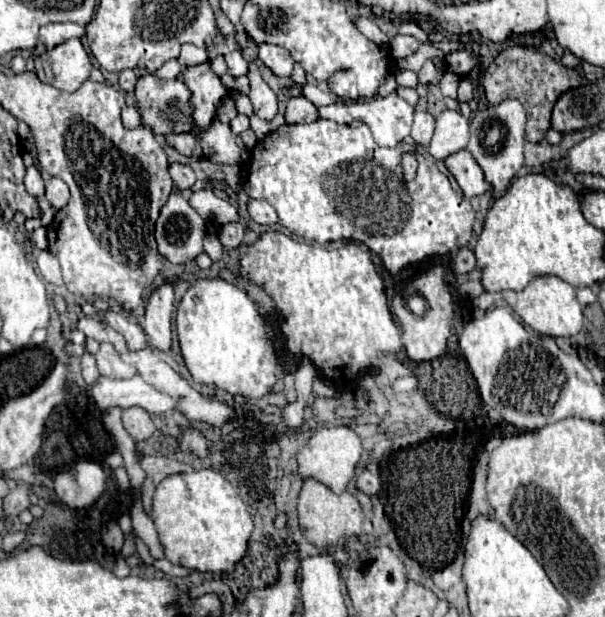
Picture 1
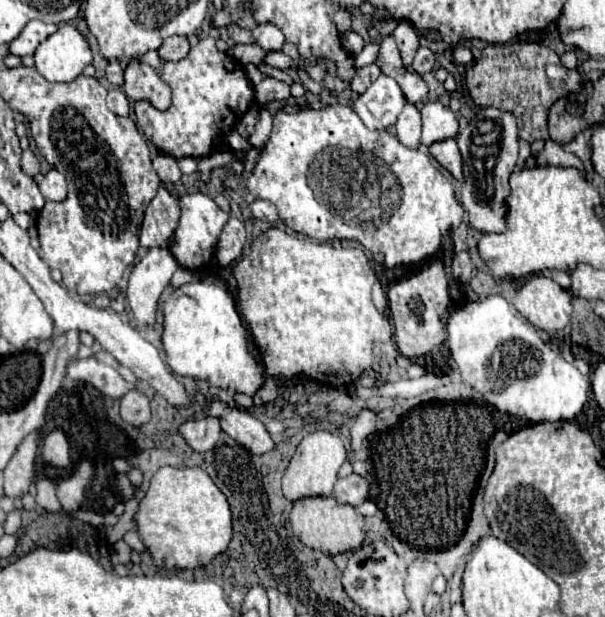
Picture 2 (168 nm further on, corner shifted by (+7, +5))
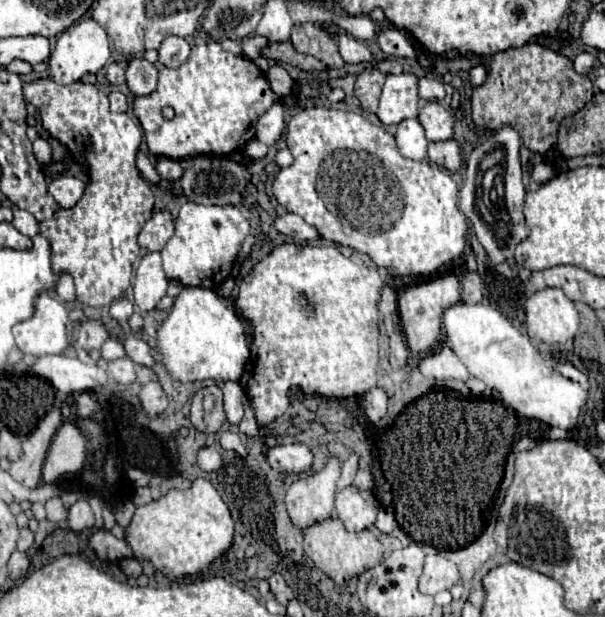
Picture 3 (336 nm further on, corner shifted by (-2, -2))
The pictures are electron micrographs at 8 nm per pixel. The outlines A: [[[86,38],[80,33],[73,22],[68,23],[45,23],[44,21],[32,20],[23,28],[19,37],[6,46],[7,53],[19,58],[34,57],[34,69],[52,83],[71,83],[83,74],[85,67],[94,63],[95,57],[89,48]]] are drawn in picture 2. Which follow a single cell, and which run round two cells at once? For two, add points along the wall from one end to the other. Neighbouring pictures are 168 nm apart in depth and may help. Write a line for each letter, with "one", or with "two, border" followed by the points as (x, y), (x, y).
A: two, border (58, 24), (58, 27), (36, 47), (32, 55)

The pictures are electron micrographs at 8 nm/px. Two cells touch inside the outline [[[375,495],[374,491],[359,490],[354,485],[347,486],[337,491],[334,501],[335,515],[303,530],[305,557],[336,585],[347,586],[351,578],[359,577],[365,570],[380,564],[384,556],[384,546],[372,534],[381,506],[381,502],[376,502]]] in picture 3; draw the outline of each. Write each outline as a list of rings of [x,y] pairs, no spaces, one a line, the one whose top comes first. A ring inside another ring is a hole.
[[[354,485],[337,491],[334,501],[335,517],[349,532],[374,529],[381,502],[376,502],[374,491],[359,490]]]
[[[335,516],[303,530],[303,549],[305,557],[315,564],[316,569],[341,587],[347,586],[351,578],[359,577],[365,570],[380,564],[384,556],[384,546],[372,534],[372,529],[349,532],[343,522]]]

